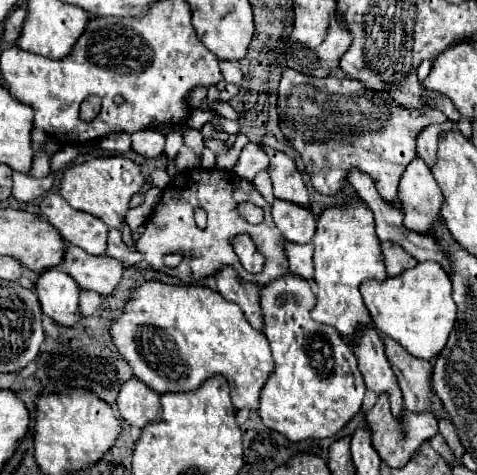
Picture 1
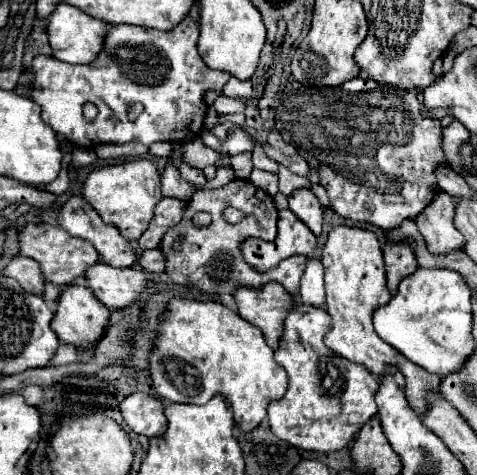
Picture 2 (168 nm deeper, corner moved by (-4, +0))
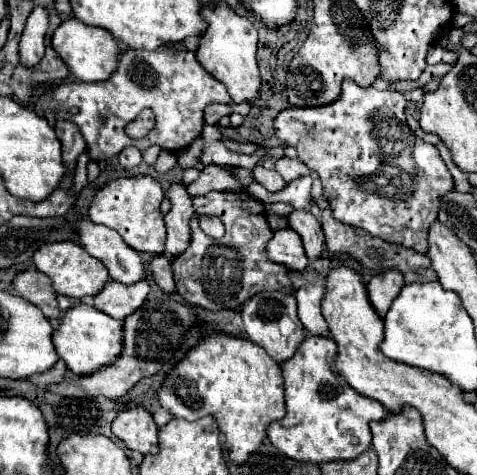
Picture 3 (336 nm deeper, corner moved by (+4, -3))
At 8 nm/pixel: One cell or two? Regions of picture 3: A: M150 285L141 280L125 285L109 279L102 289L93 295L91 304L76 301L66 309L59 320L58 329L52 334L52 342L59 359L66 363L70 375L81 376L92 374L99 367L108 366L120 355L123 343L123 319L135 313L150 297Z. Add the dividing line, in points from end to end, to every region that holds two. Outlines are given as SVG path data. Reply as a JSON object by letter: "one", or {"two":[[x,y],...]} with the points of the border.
{"A":{"two":[[91,303],[105,313],[122,321]]}}

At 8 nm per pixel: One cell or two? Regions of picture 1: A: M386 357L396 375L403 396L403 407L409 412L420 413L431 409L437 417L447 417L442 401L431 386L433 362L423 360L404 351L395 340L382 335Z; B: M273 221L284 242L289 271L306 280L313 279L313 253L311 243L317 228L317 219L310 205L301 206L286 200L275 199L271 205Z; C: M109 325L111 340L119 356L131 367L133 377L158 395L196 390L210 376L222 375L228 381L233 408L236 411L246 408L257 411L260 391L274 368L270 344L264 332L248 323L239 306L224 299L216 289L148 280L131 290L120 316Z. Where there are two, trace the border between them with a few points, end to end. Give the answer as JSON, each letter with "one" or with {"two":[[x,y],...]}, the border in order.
{"A":"one","B":{"two":[[285,240],[298,242],[310,243]]},"C":"one"}

